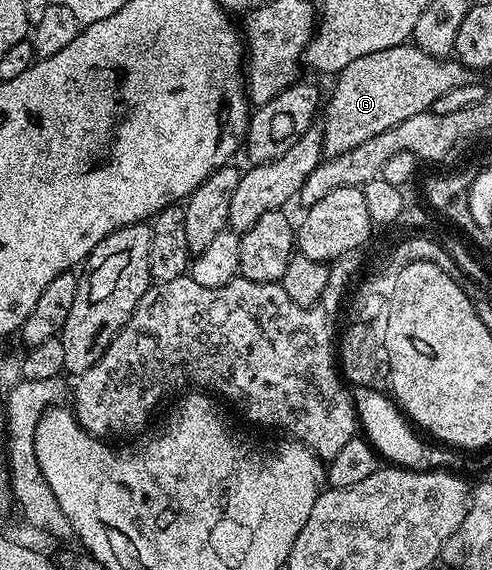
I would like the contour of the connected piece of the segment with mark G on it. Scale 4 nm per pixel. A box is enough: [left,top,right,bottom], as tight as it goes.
[321,44,472,158]

